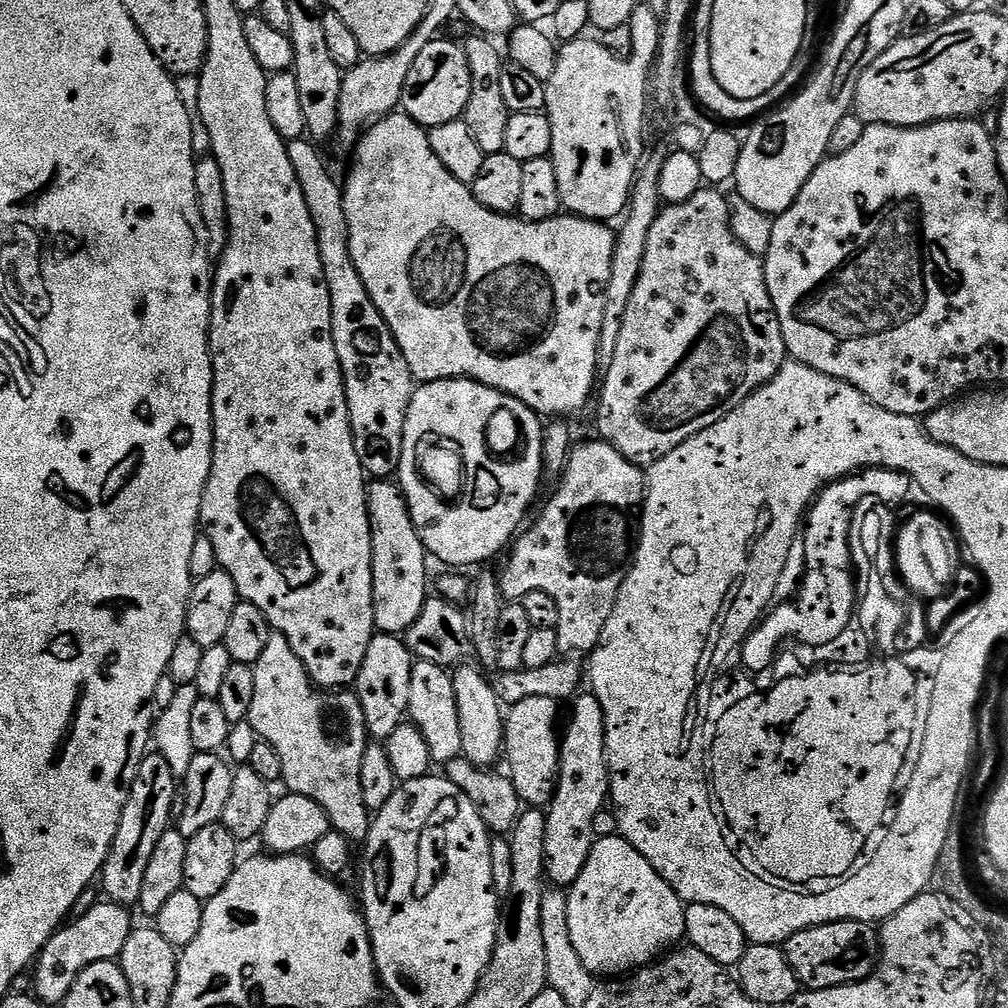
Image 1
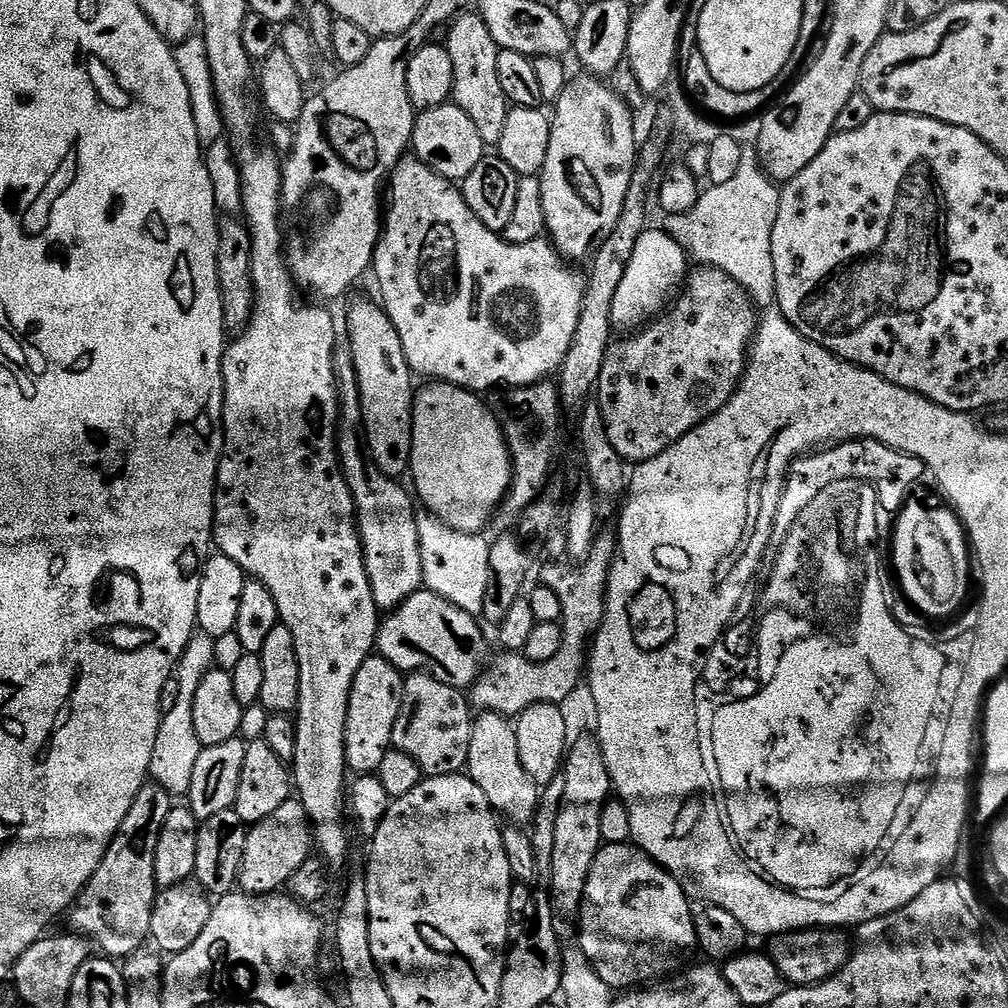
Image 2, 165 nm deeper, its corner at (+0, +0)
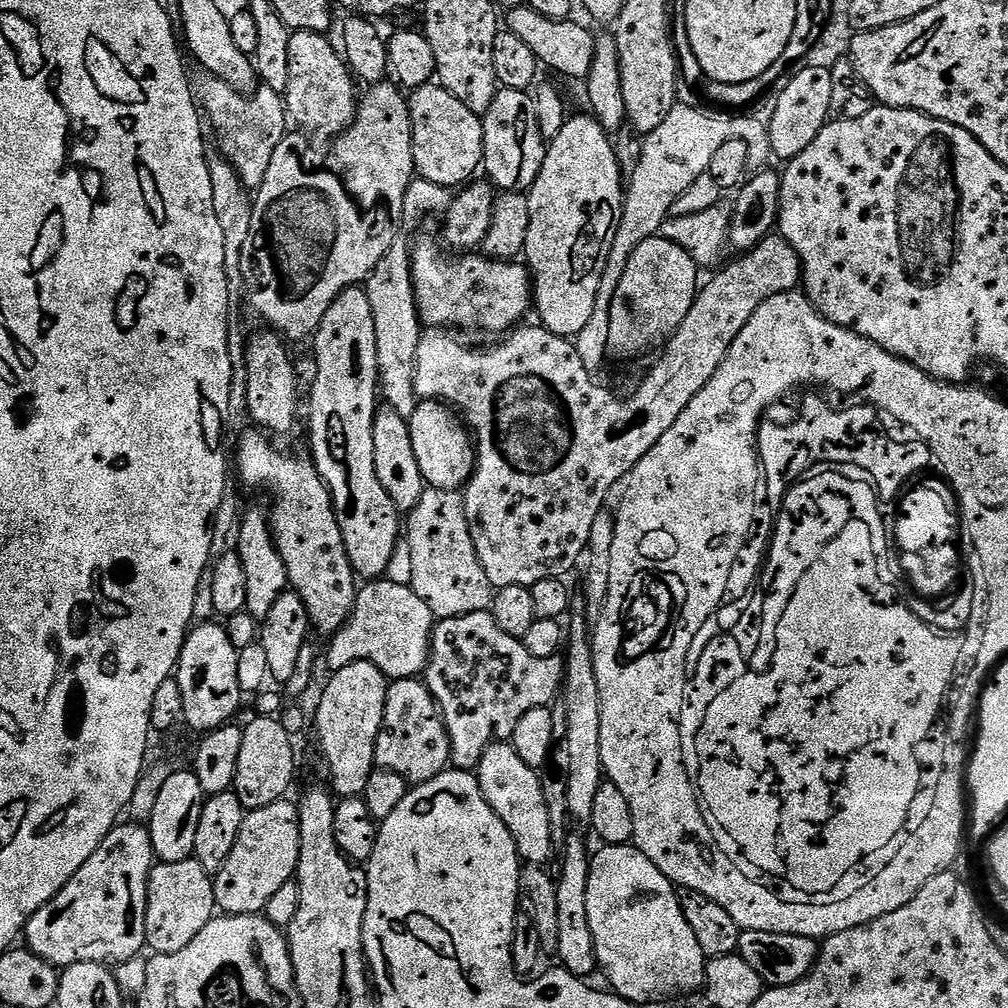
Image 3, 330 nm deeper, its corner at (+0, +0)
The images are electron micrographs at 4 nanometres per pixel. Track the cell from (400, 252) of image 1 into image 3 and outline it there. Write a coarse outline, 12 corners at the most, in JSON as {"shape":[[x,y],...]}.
{"shape":[[410,248],[432,330],[504,334],[534,304],[520,262]]}

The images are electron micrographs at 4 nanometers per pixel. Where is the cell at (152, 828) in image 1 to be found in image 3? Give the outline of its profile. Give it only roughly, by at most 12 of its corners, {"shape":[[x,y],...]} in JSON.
{"shape":[[140,822],[117,824],[28,920],[57,968],[115,966],[147,945],[155,862]]}

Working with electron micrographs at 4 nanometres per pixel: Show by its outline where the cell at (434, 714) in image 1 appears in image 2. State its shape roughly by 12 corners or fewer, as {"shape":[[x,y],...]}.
{"shape":[[405,675],[392,748],[425,777],[468,767],[469,697]]}

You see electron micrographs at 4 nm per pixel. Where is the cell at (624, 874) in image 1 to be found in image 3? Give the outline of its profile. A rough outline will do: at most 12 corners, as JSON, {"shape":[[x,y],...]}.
{"shape":[[632,844],[589,859],[586,918],[611,991],[704,987],[680,892]]}

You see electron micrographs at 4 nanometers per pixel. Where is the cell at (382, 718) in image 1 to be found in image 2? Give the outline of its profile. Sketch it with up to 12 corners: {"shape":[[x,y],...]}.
{"shape":[[362,662],[346,714],[346,762],[376,774],[392,748],[405,673]]}

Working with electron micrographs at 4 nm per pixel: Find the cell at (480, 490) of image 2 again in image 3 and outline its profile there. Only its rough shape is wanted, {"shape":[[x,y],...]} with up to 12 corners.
{"shape":[[441,401],[407,422],[429,488],[463,489],[476,471],[473,437]]}

